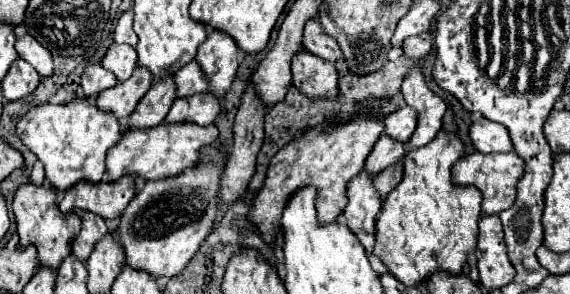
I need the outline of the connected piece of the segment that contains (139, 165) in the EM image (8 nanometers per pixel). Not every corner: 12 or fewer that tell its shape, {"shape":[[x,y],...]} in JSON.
{"shape":[[216,126],[124,132],[104,182],[164,180],[200,164]]}

